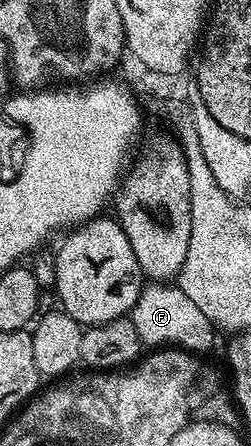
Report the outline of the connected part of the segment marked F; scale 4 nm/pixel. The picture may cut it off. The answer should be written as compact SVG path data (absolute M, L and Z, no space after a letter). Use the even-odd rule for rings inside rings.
M167 283L146 284L129 314L129 320L139 334L144 346L173 346L205 355L215 341L215 326L205 317L196 304L177 285Z

